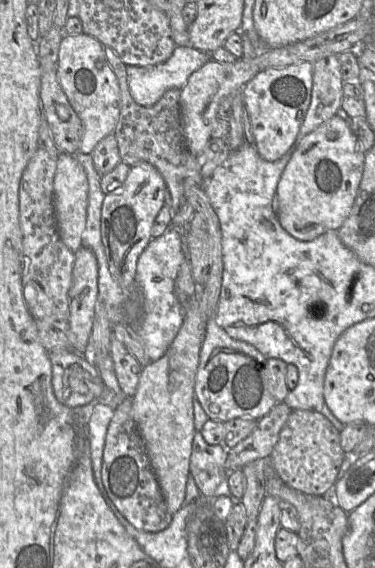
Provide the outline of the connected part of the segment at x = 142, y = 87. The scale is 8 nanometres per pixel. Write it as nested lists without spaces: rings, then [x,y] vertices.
[[[176,46],[172,56],[164,63],[139,67],[126,66],[128,85],[134,101],[144,107],[156,104],[165,92],[171,88],[182,89],[187,83],[190,75],[200,69],[209,59],[211,53],[198,50],[192,46]]]

